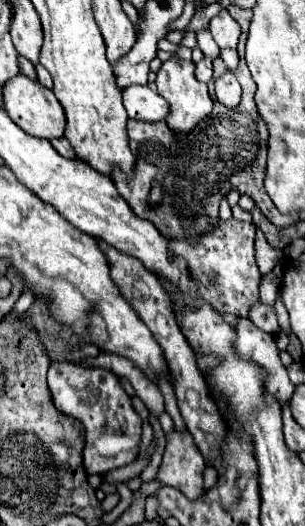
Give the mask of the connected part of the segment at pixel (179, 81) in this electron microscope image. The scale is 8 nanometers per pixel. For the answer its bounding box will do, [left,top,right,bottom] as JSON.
[157,56,213,134]

